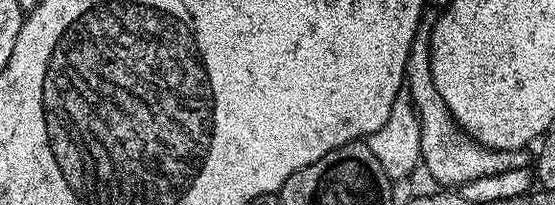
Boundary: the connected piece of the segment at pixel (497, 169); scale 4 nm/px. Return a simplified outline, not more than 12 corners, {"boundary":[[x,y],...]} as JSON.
{"boundary":[[421,19],[404,82],[423,170],[444,189],[520,171],[527,150],[475,143],[446,109]]}

